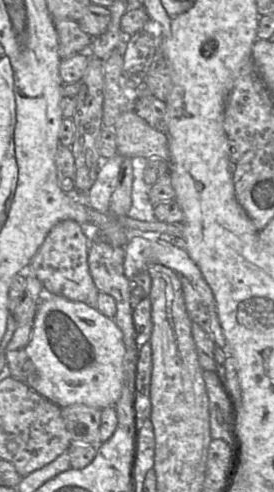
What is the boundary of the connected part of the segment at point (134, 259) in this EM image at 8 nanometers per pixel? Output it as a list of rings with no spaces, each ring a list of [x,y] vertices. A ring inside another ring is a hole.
[[[136,236],[131,238],[123,249],[124,249],[124,265],[123,265],[124,274],[129,280],[139,272],[146,271],[147,267],[150,264],[161,264],[175,271],[179,276],[186,277],[191,282],[193,287],[198,291],[208,310],[210,325],[211,325],[211,333],[213,336],[214,340],[213,342],[215,343],[215,346],[219,346],[222,349],[227,349],[227,341],[218,319],[216,301],[213,292],[208,283],[205,281],[198,266],[189,257],[187,251],[184,248],[176,247],[161,239],[149,240]]]

